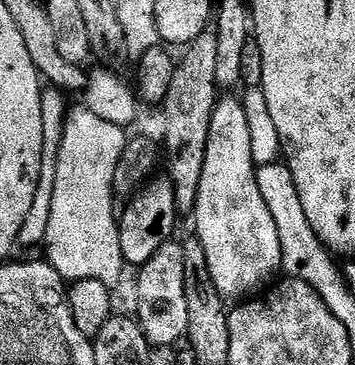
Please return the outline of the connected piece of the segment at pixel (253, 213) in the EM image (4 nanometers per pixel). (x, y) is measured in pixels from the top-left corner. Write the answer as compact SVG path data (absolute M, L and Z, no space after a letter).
M223 96L216 101L209 132L209 144L205 148L205 172L201 174L201 192L193 221L199 229L197 237L205 248L205 256L209 260L209 270L213 276L213 284L217 284L217 292L224 300L243 300L248 296L258 295L268 285L266 282L275 273L280 273L283 264L281 236L277 220L273 220L273 212L269 212L269 204L265 204L265 196L261 196L261 188L257 184L253 139L249 136L249 116L238 97Z

